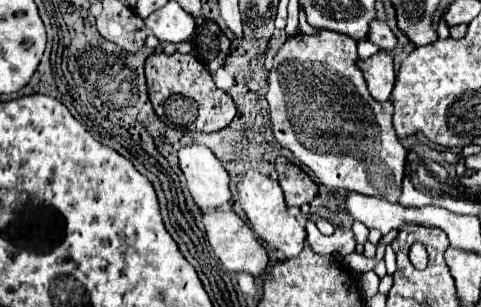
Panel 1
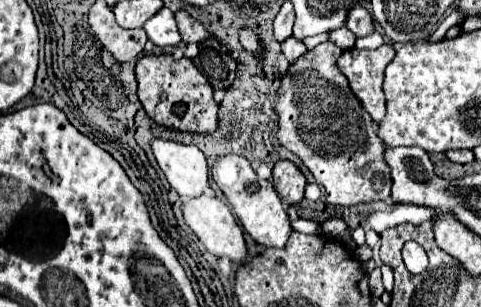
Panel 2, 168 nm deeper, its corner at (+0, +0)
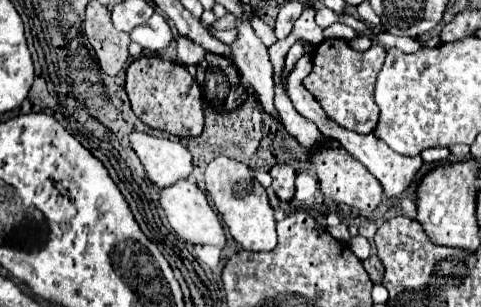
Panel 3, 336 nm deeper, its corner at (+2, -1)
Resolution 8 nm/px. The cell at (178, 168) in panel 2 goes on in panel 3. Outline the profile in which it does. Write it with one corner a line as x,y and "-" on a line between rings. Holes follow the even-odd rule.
137,130
129,134
129,142
141,160
147,178
159,188
167,188
177,180
187,178
193,170
191,154
179,142
155,138

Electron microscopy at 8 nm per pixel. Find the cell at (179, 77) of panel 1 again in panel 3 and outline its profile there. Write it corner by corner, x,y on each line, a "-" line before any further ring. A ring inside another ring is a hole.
141,56
133,60
127,68
125,78
125,92
129,96
131,108
137,114
139,120
143,120
147,126
165,130
175,136
199,136
203,130
203,98
197,82
177,62
163,60
161,56

